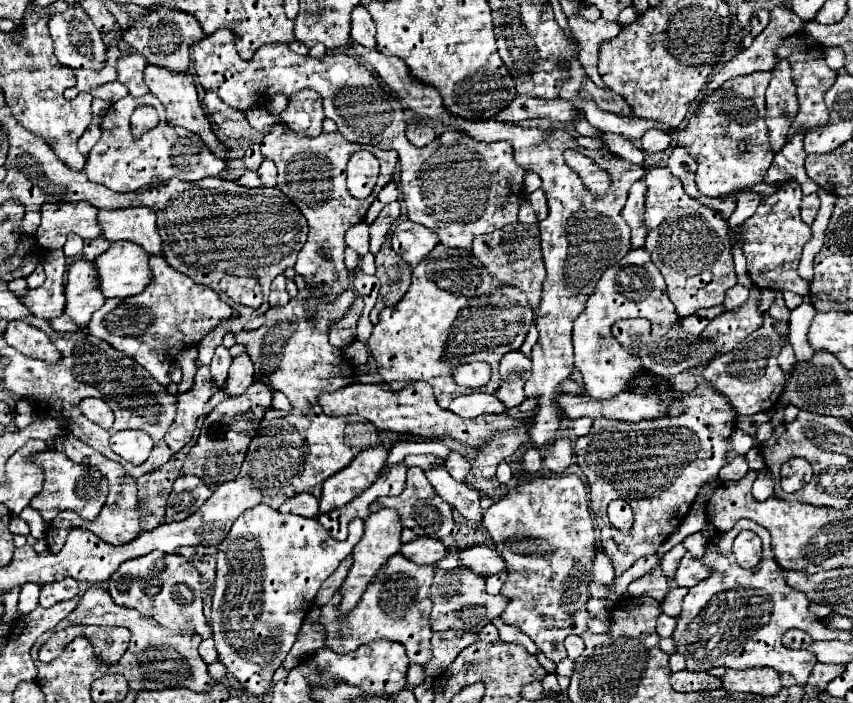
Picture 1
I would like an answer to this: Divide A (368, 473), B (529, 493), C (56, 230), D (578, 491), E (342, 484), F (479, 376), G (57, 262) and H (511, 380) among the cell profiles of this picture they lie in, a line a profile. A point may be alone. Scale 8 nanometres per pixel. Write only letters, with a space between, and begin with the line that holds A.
A E
B D
C
F
G
H

